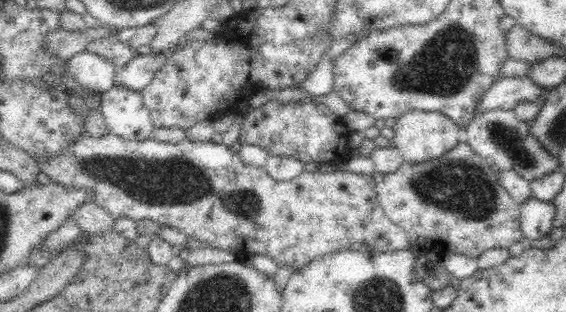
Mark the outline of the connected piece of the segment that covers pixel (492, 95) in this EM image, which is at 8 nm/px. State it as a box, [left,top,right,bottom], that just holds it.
[474,76,549,114]

